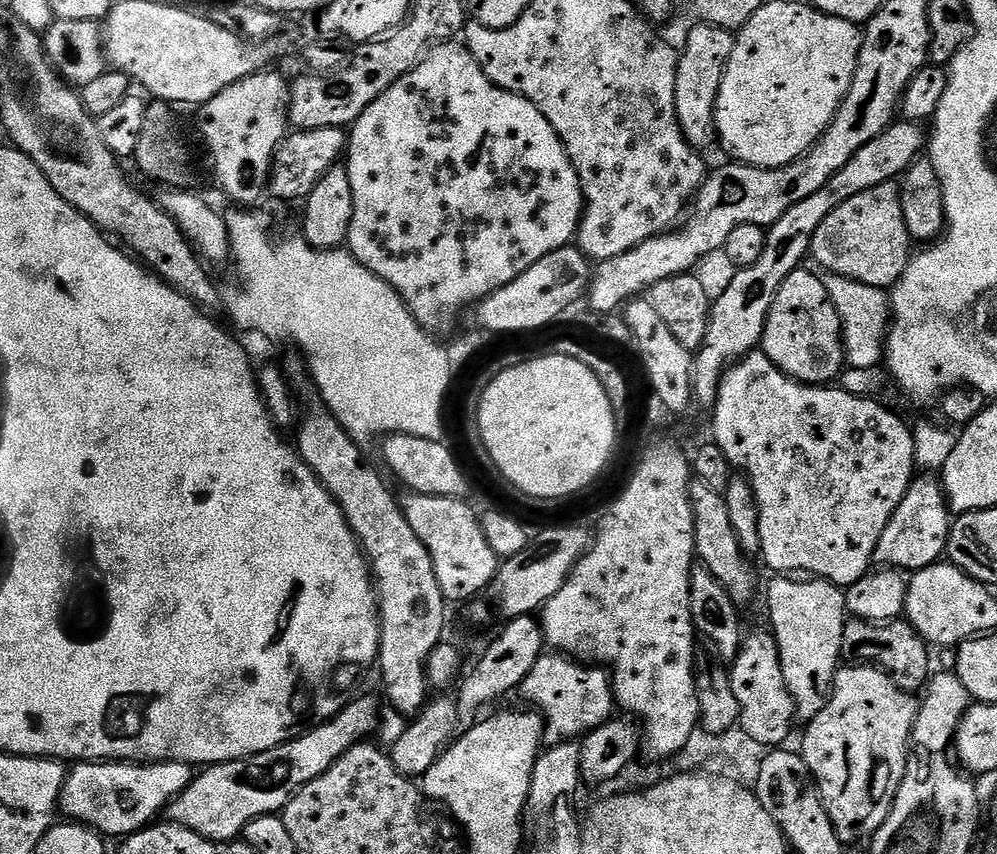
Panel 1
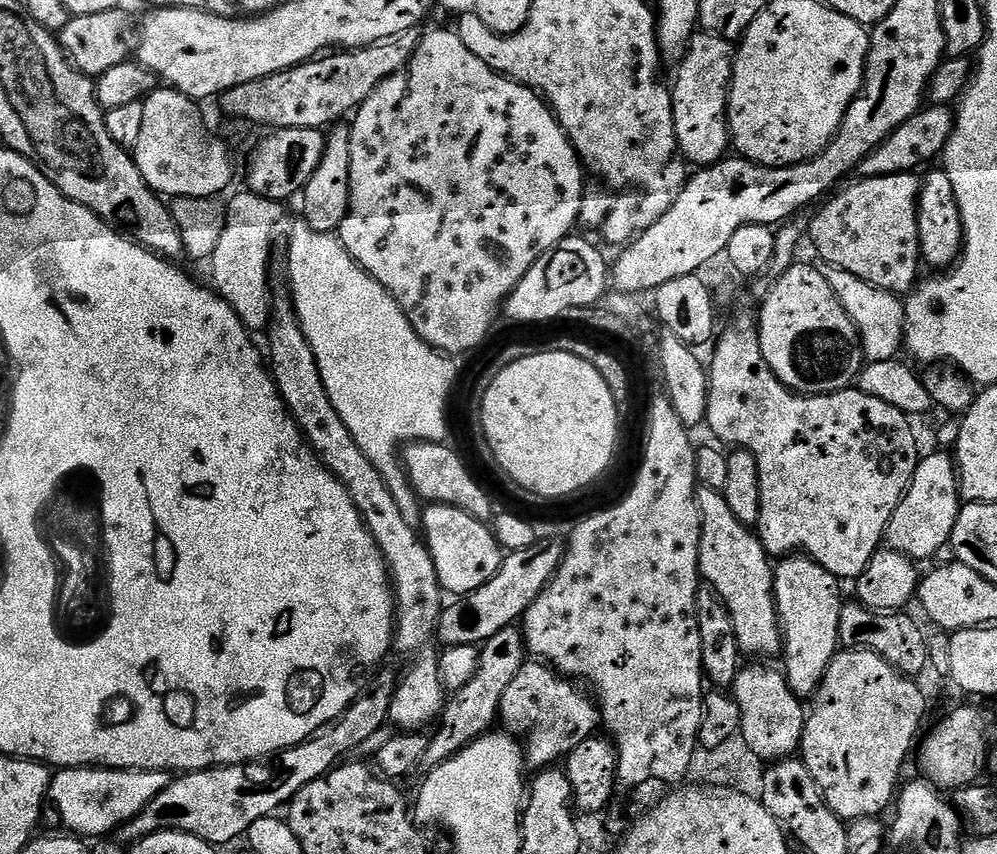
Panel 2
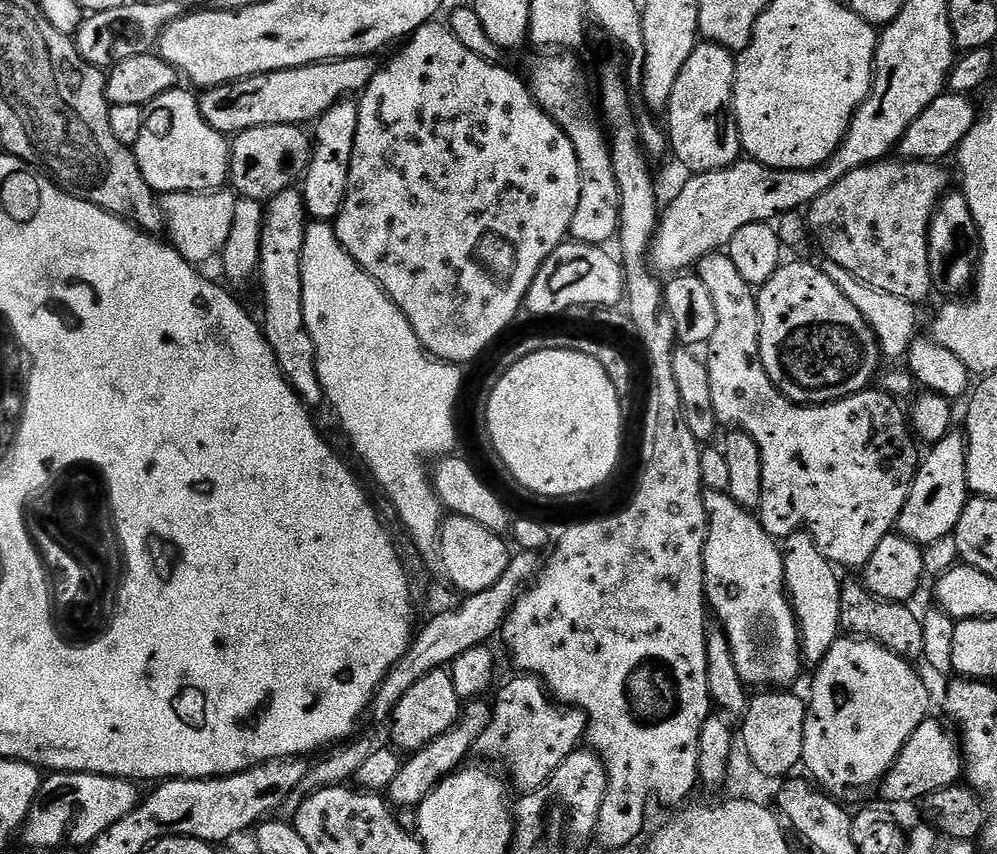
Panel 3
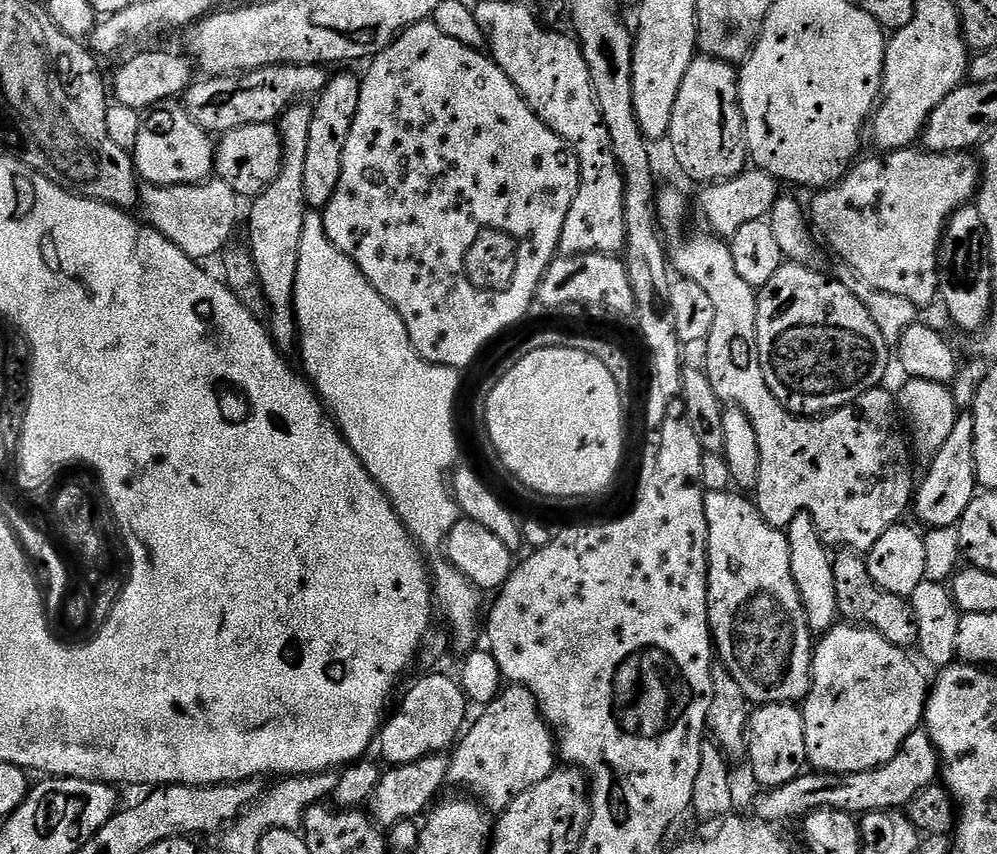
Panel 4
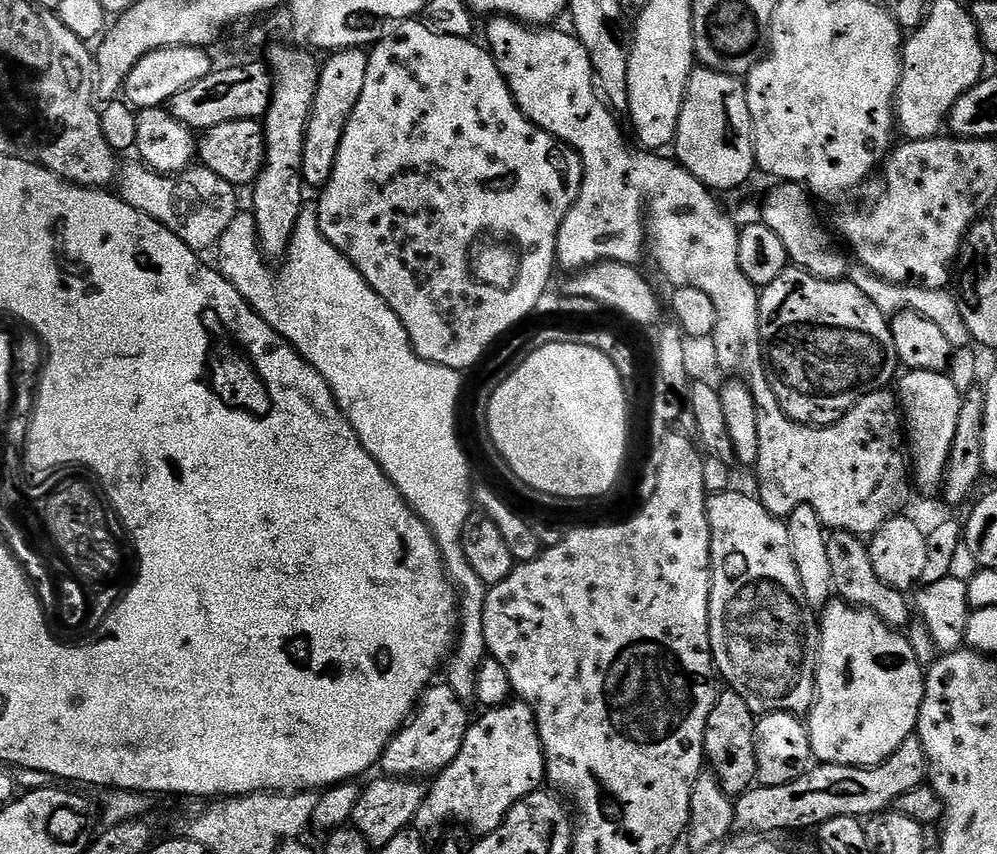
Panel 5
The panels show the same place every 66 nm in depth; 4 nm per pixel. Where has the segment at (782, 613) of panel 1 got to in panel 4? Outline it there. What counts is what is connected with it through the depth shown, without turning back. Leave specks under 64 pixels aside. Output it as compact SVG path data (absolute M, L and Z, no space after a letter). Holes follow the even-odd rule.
M799 512L788 523L786 535L790 546L790 570L794 574L794 586L798 586L802 606L806 610L808 625L811 626L813 633L829 632L840 616L838 590L834 590L834 566L829 549L820 537L815 520L808 512Z

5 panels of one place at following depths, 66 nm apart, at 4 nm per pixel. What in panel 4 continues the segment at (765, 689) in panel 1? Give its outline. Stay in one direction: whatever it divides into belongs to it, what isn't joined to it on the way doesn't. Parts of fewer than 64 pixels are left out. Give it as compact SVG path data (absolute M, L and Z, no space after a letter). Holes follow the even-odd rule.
M762 704L749 715L746 737L746 764L752 768L761 789L781 788L805 775L809 767L806 754L806 726L803 711L796 704Z

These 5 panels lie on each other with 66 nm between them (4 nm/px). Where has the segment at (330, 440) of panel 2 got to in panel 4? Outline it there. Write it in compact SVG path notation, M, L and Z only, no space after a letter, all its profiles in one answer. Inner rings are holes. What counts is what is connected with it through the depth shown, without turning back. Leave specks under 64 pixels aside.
M297 102L280 116L278 127L284 147L282 166L267 190L251 201L252 213L248 216L246 247L252 253L254 270L260 279L260 288L264 291L264 304L272 311L272 317L267 317L266 327L272 341L285 354L291 353L291 348L293 351L298 344L294 294L304 219L310 211L302 181L306 171L306 145L310 142L310 122L313 115L311 103ZM424 674L424 677L405 694L400 709L385 719L378 733L381 756L379 759L385 765L409 764L427 756L447 753L465 731L464 715L467 714L468 708L470 709L468 697L453 677L451 680L448 676L430 675L434 674Z

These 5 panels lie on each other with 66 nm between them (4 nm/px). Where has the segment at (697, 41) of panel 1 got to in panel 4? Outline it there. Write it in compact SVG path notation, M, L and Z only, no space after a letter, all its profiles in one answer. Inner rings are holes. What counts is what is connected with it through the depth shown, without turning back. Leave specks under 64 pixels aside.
M706 55L692 61L690 70L686 70L686 78L682 78L678 102L674 102L674 118L670 118L667 139L672 140L672 156L676 159L677 166L692 180L704 180L703 182L729 180L749 167L744 115L740 109L740 82L737 69L729 61L713 60L711 56Z

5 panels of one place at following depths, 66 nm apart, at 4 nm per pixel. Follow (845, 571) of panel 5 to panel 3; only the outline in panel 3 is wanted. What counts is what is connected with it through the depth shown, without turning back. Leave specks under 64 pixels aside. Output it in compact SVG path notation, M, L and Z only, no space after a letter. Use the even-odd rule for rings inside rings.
M845 579L840 586L842 594L841 629L849 637L873 640L886 650L898 654L903 660L916 662L923 657L923 622L919 615L908 609L909 605L894 600L883 600L864 587L859 579Z

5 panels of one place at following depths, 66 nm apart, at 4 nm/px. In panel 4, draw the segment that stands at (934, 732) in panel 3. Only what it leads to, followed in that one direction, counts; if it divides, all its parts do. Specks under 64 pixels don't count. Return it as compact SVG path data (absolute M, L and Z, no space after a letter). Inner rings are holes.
M921 726L905 738L898 754L894 754L890 762L858 774L830 776L827 772L816 772L799 776L794 782L781 788L761 791L754 805L754 812L757 812L755 815L761 821L776 826L779 825L779 820L792 820L795 816L803 818L819 808L837 808L839 812L853 814L904 810L914 798L914 794L937 783L941 768L940 753L937 752L928 729Z

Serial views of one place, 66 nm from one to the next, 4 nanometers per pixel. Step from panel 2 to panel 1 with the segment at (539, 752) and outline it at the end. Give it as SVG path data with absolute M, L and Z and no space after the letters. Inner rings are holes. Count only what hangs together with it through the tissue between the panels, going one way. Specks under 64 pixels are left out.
M555 650L540 656L538 662L534 662L534 670L526 674L518 692L543 716L543 743L548 746L579 741L614 716L611 675L603 667L589 666Z

